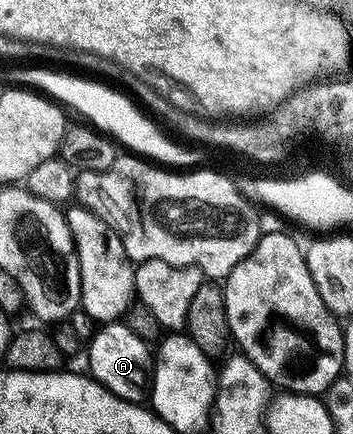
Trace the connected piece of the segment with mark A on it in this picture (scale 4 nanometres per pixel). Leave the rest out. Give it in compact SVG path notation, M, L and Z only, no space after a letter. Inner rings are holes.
M124 321L103 324L87 344L86 355L87 351L91 378L107 391L131 403L143 404L149 398L154 355L149 344L132 333Z

